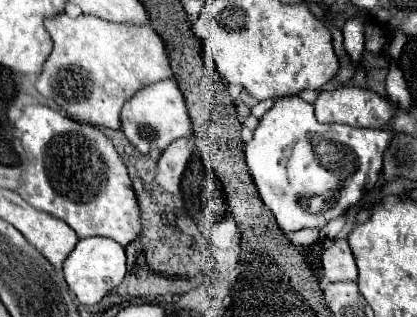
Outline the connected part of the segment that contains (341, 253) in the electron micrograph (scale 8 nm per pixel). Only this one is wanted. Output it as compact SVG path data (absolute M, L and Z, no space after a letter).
M336 239L322 253L324 275L330 281L356 281L358 269L354 263L354 255L350 253L346 239Z

